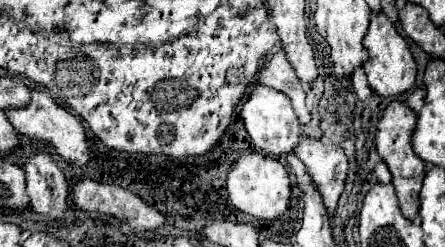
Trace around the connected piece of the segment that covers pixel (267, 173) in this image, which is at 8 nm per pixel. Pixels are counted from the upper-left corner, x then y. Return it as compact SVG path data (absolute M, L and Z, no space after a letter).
M249 152L249 154L243 154L239 162L235 162L235 166L231 168L227 178L227 192L229 192L231 204L239 212L255 220L281 220L289 210L291 178L279 160L267 158L261 152Z

